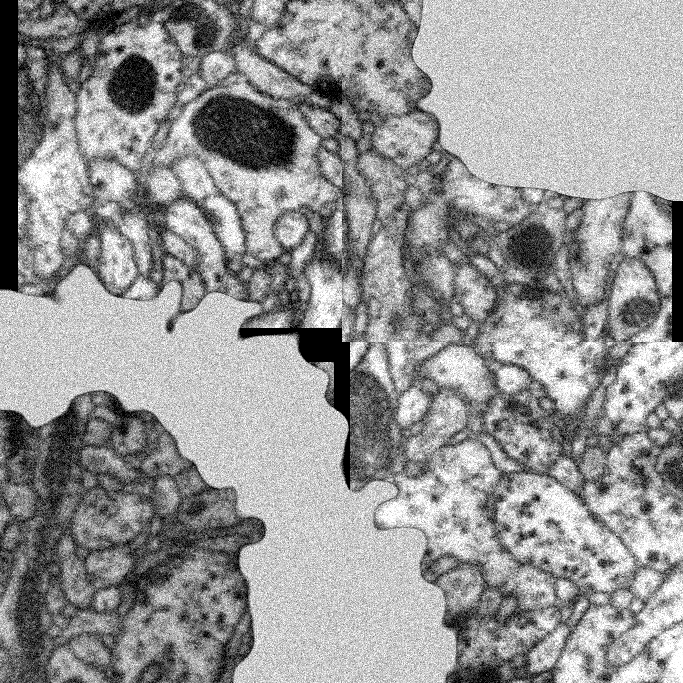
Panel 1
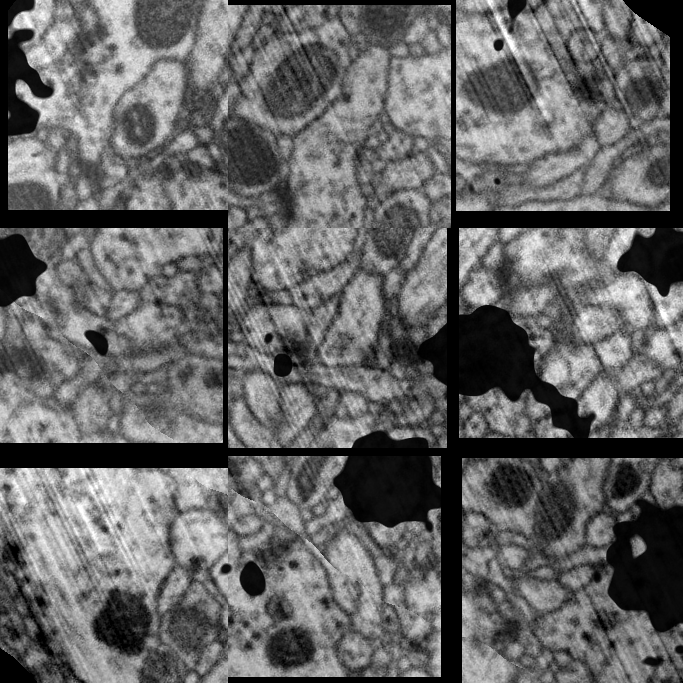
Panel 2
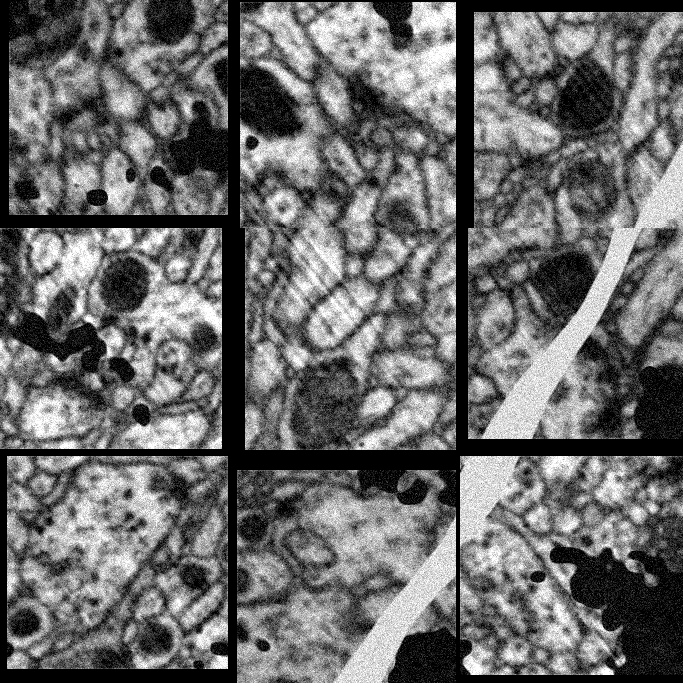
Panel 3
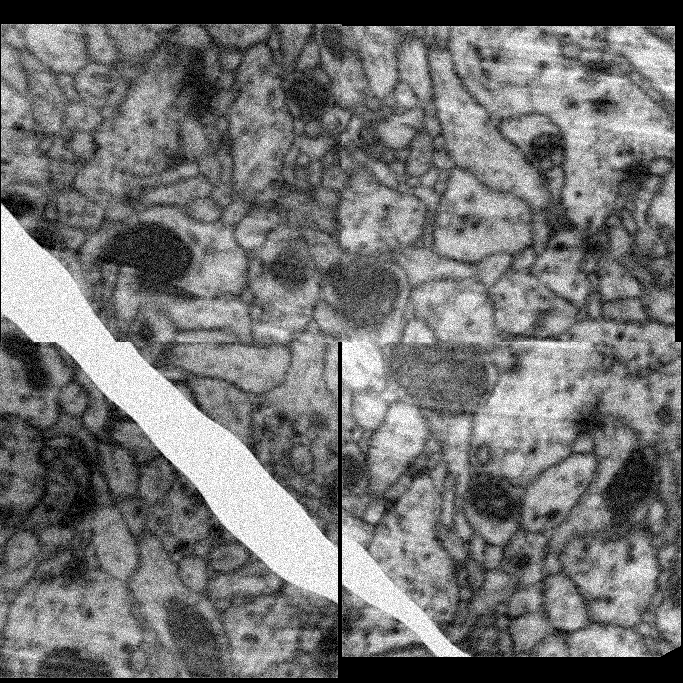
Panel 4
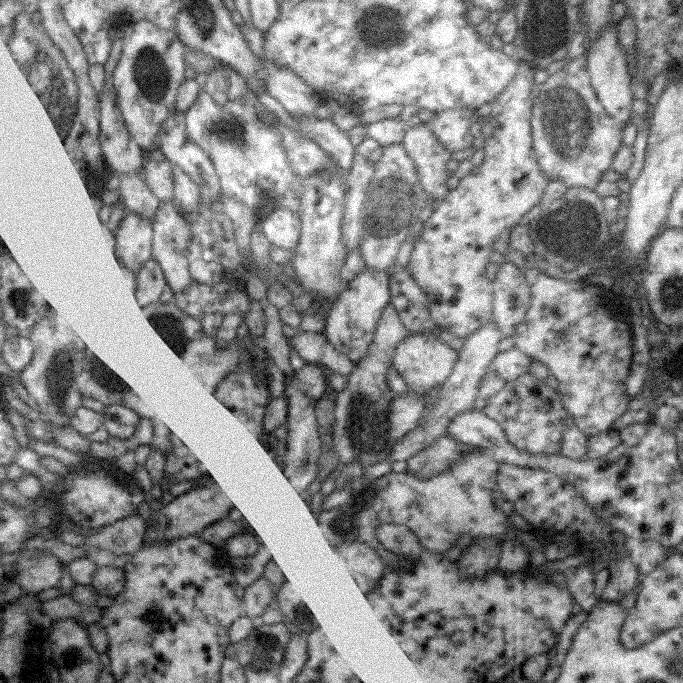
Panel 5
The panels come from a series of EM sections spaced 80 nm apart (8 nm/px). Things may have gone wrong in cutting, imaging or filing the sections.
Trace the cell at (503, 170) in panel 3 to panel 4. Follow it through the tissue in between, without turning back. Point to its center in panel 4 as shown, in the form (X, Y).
(262, 129)

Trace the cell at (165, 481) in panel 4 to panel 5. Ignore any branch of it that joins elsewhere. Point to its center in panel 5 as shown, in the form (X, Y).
(151, 284)

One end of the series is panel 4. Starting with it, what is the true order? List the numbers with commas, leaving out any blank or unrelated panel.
4, 1, 3, 5, 2

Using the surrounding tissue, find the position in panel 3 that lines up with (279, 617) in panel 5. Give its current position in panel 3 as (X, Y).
(210, 551)

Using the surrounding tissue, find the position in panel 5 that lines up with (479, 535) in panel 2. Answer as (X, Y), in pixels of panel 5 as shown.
(119, 424)

